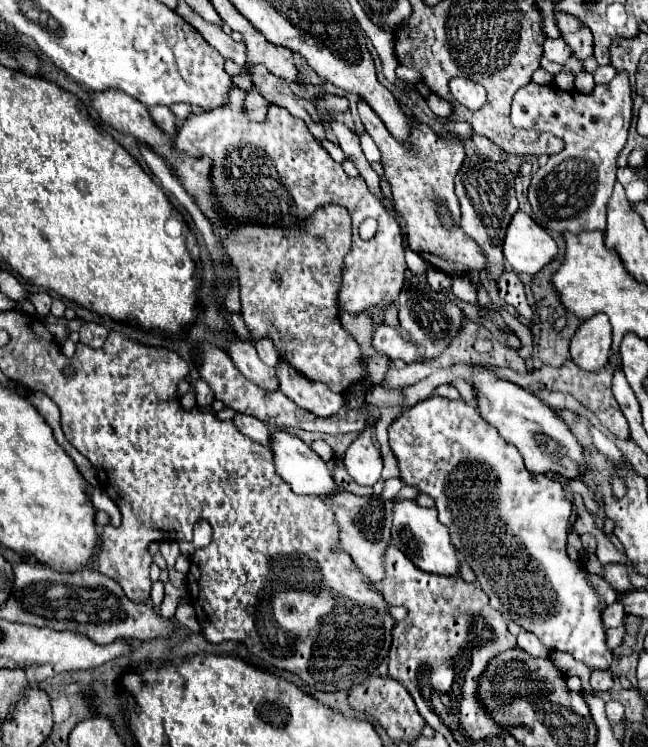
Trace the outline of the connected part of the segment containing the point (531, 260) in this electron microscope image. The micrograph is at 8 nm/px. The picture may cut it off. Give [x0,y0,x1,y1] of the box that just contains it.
[504,212,558,274]

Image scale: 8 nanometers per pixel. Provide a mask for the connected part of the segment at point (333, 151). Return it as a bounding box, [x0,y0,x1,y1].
[320,139,346,163]

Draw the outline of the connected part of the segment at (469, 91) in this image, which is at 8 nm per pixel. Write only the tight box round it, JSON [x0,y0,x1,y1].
[450,77,487,110]

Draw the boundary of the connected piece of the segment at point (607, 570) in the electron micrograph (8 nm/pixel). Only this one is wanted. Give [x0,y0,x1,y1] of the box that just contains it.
[602,564,632,592]

